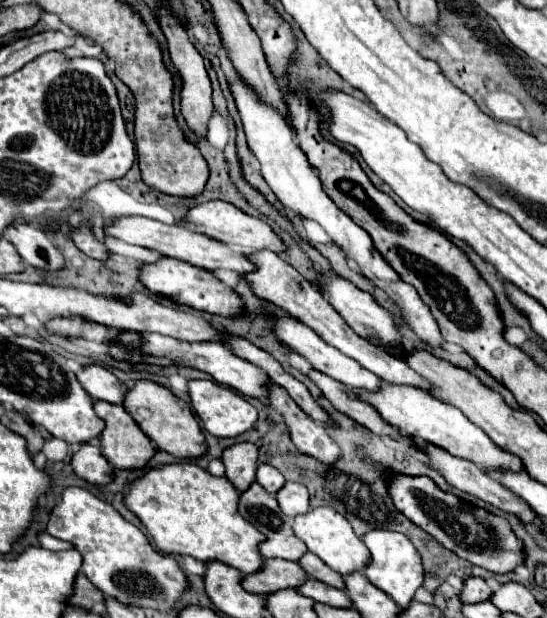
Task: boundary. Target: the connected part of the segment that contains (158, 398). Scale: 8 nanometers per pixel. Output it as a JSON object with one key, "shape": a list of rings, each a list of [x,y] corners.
{"shape":[[[136,381],[134,389],[128,391],[124,409],[136,419],[140,429],[156,443],[158,449],[180,457],[180,459],[198,459],[208,453],[208,445],[204,439],[204,433],[190,409],[190,405],[182,399],[178,399],[172,391],[168,391],[162,385],[156,385],[152,381]]]}

